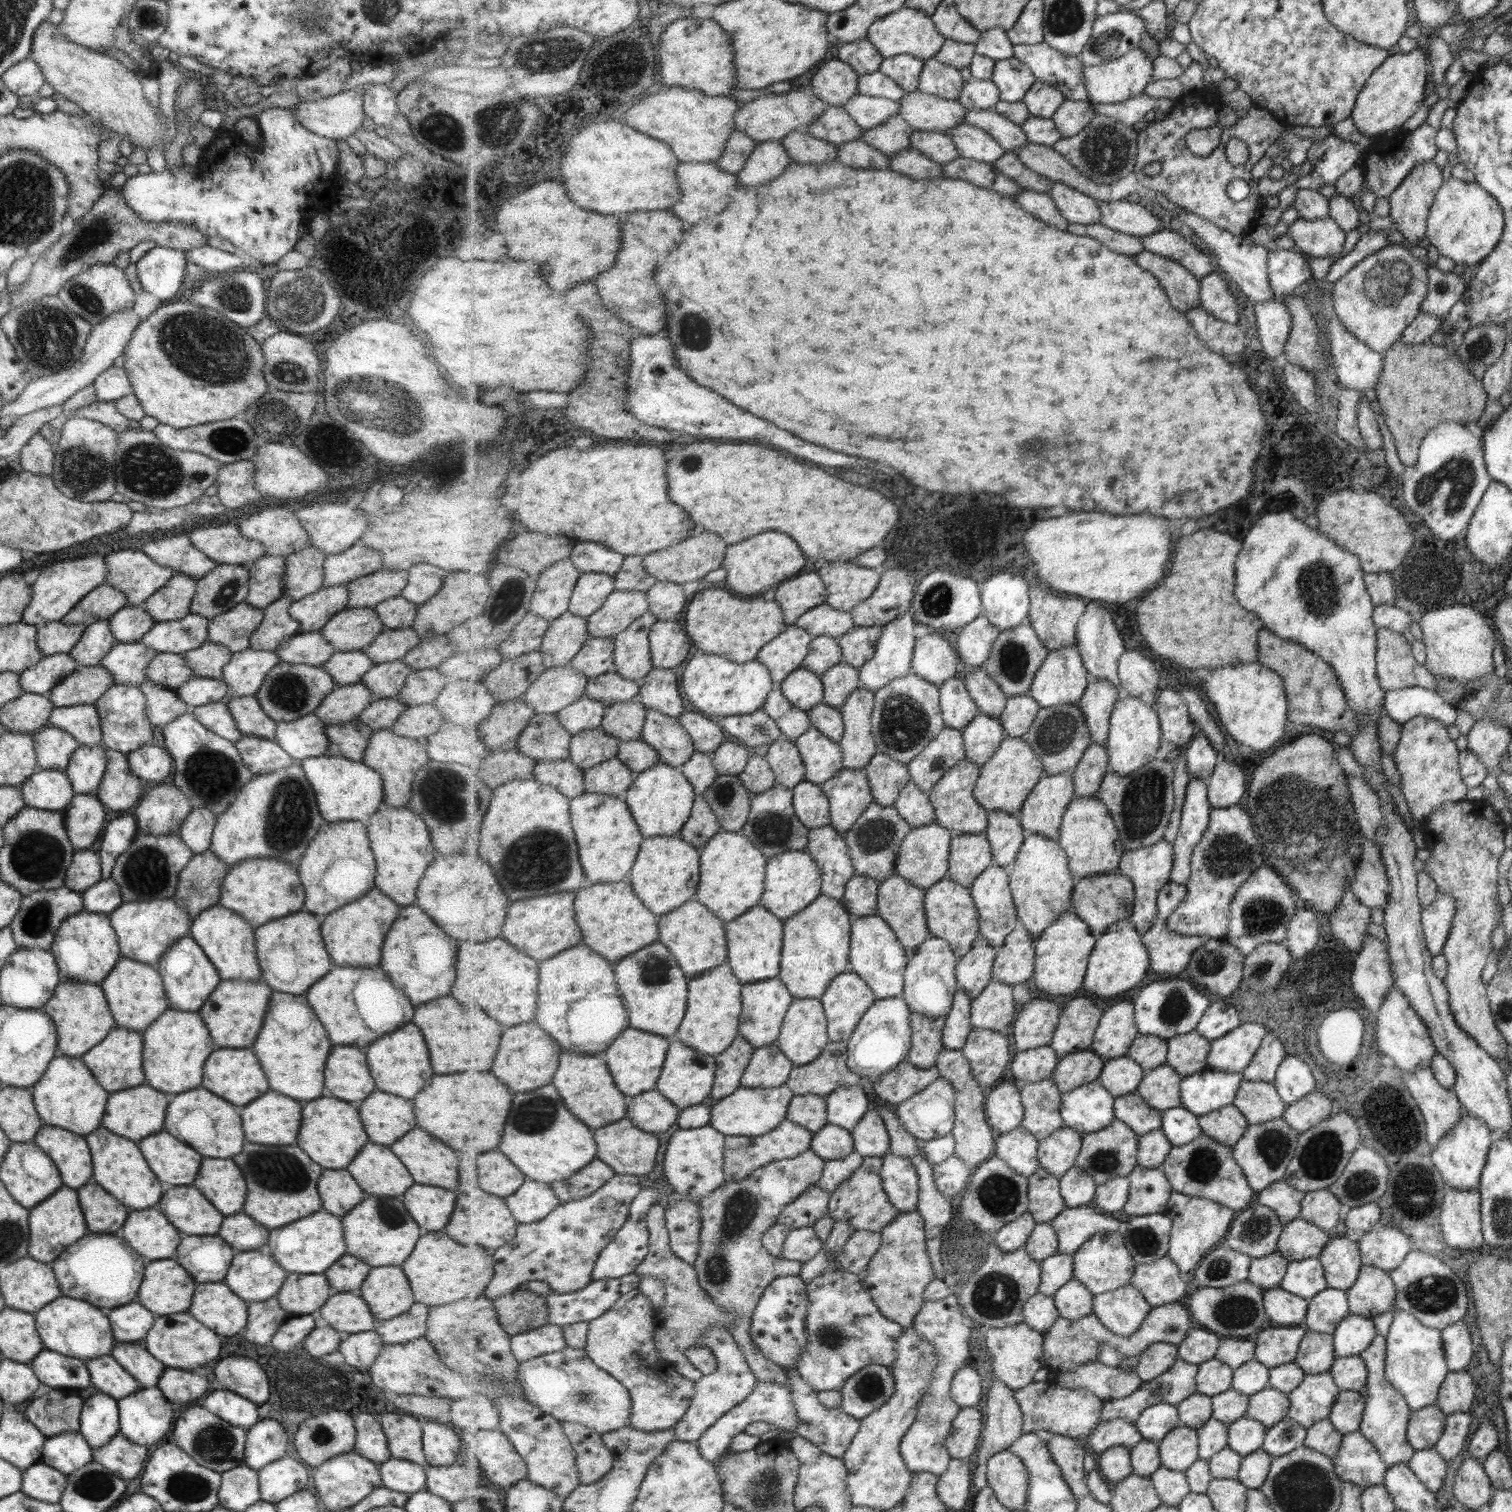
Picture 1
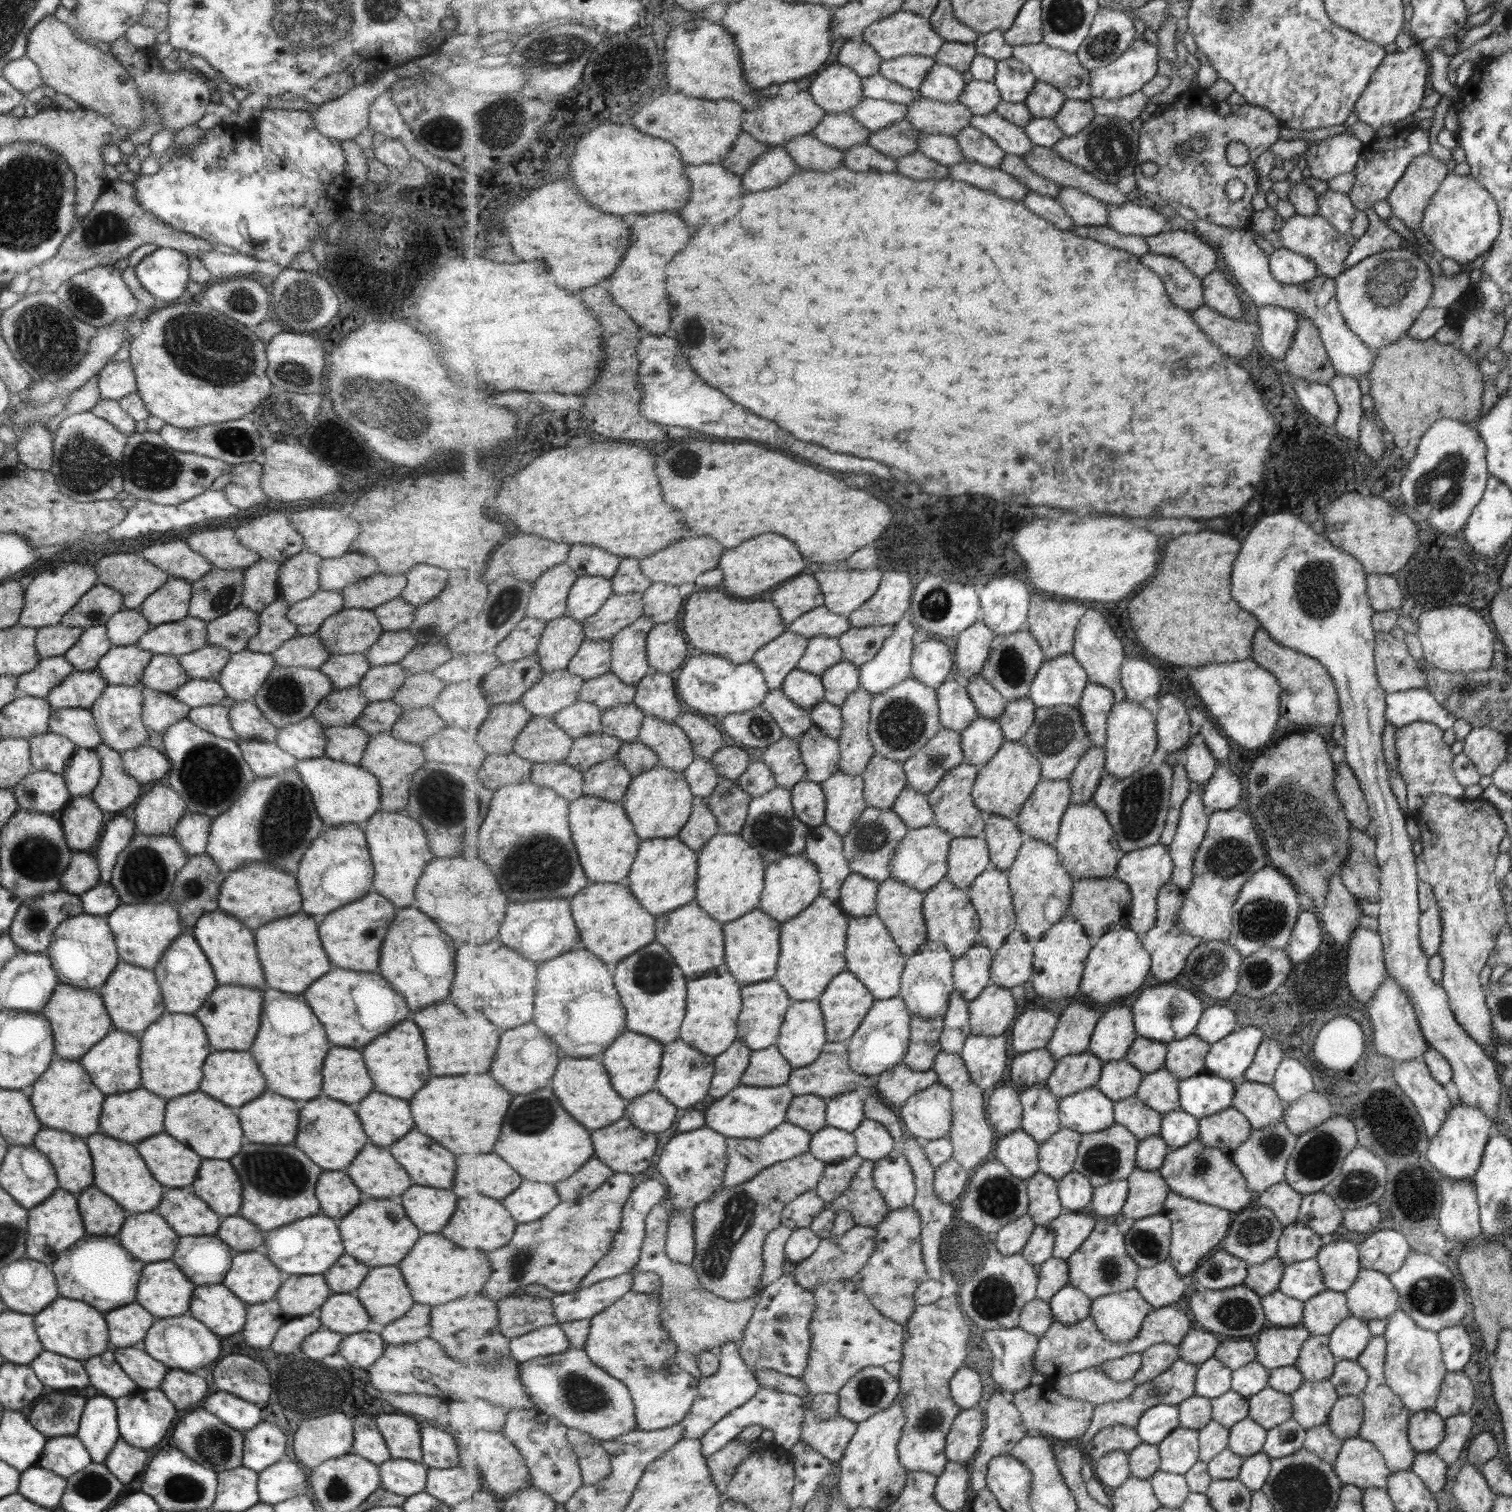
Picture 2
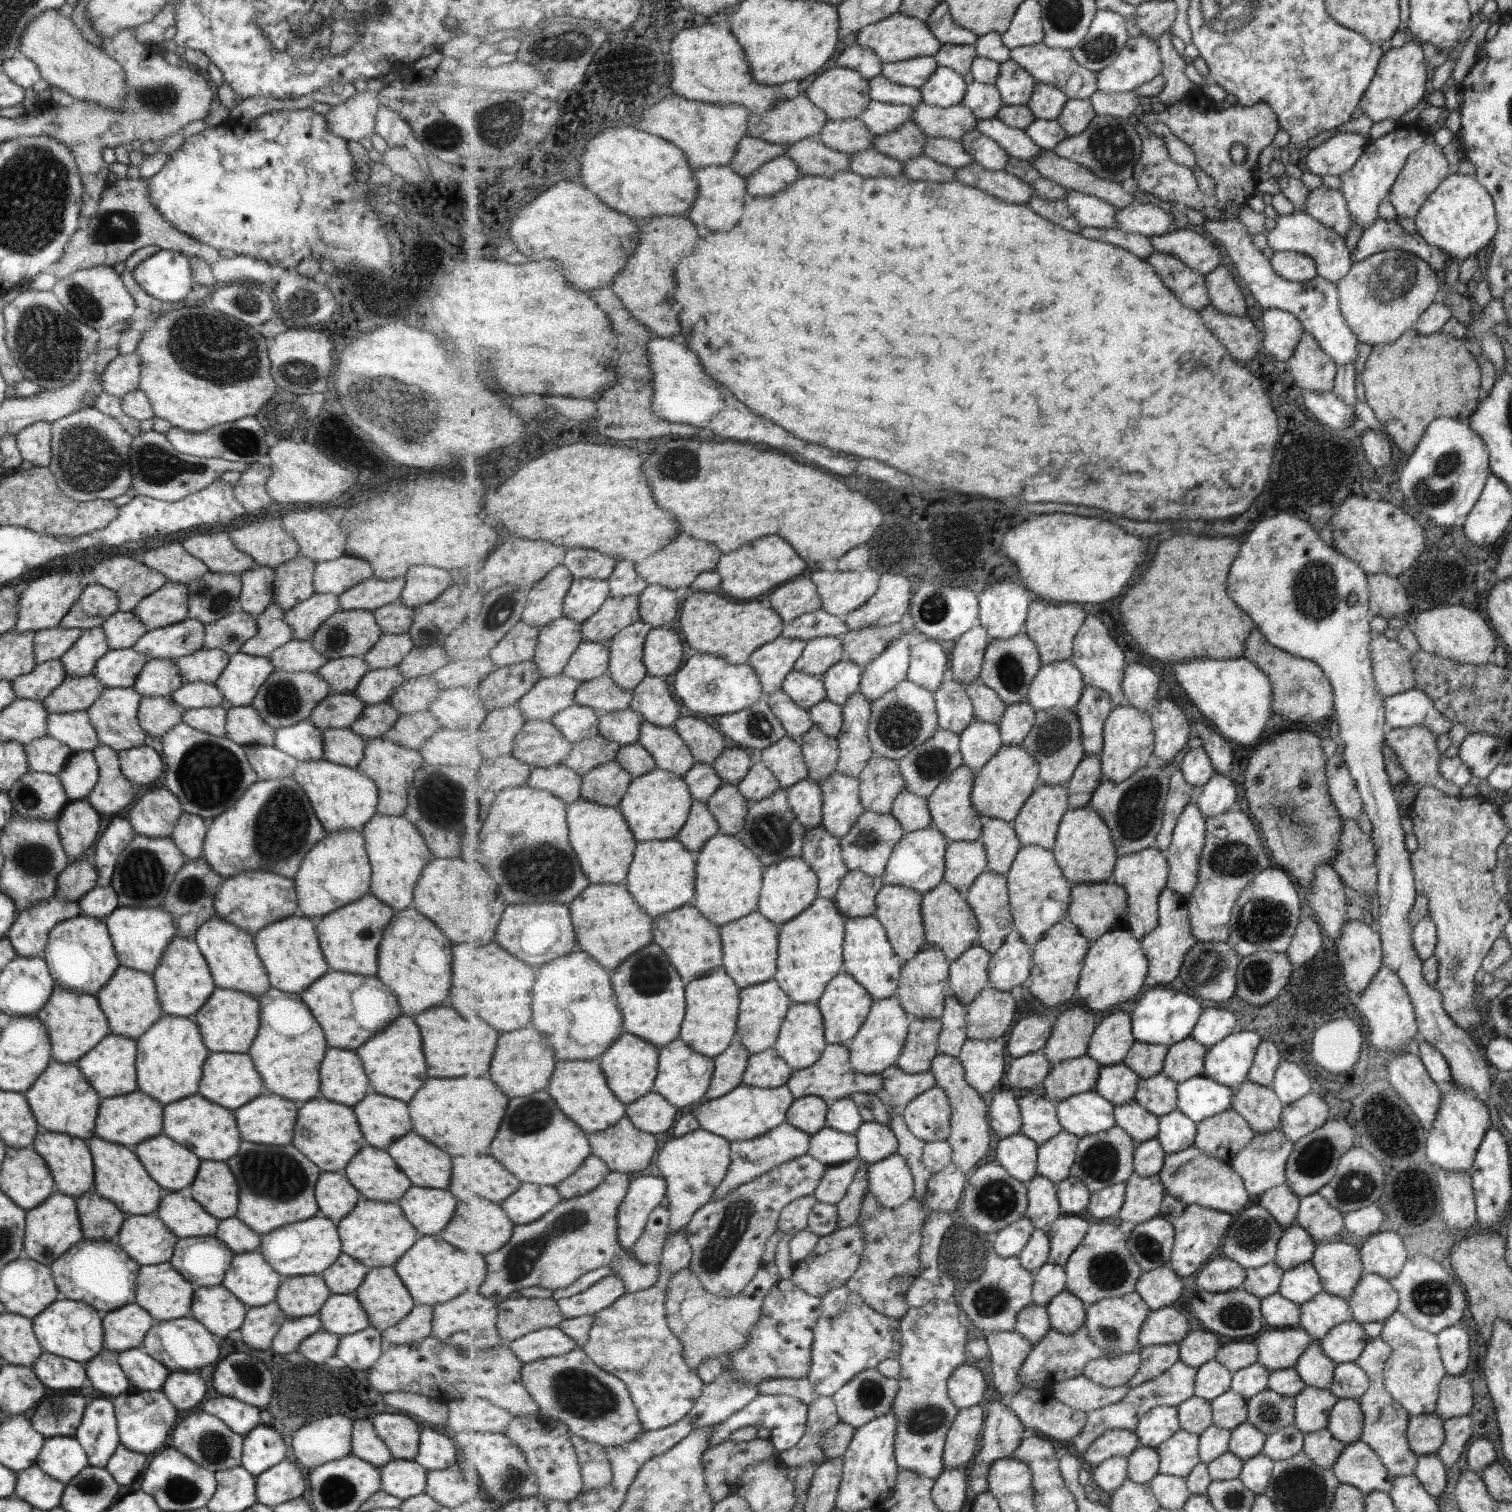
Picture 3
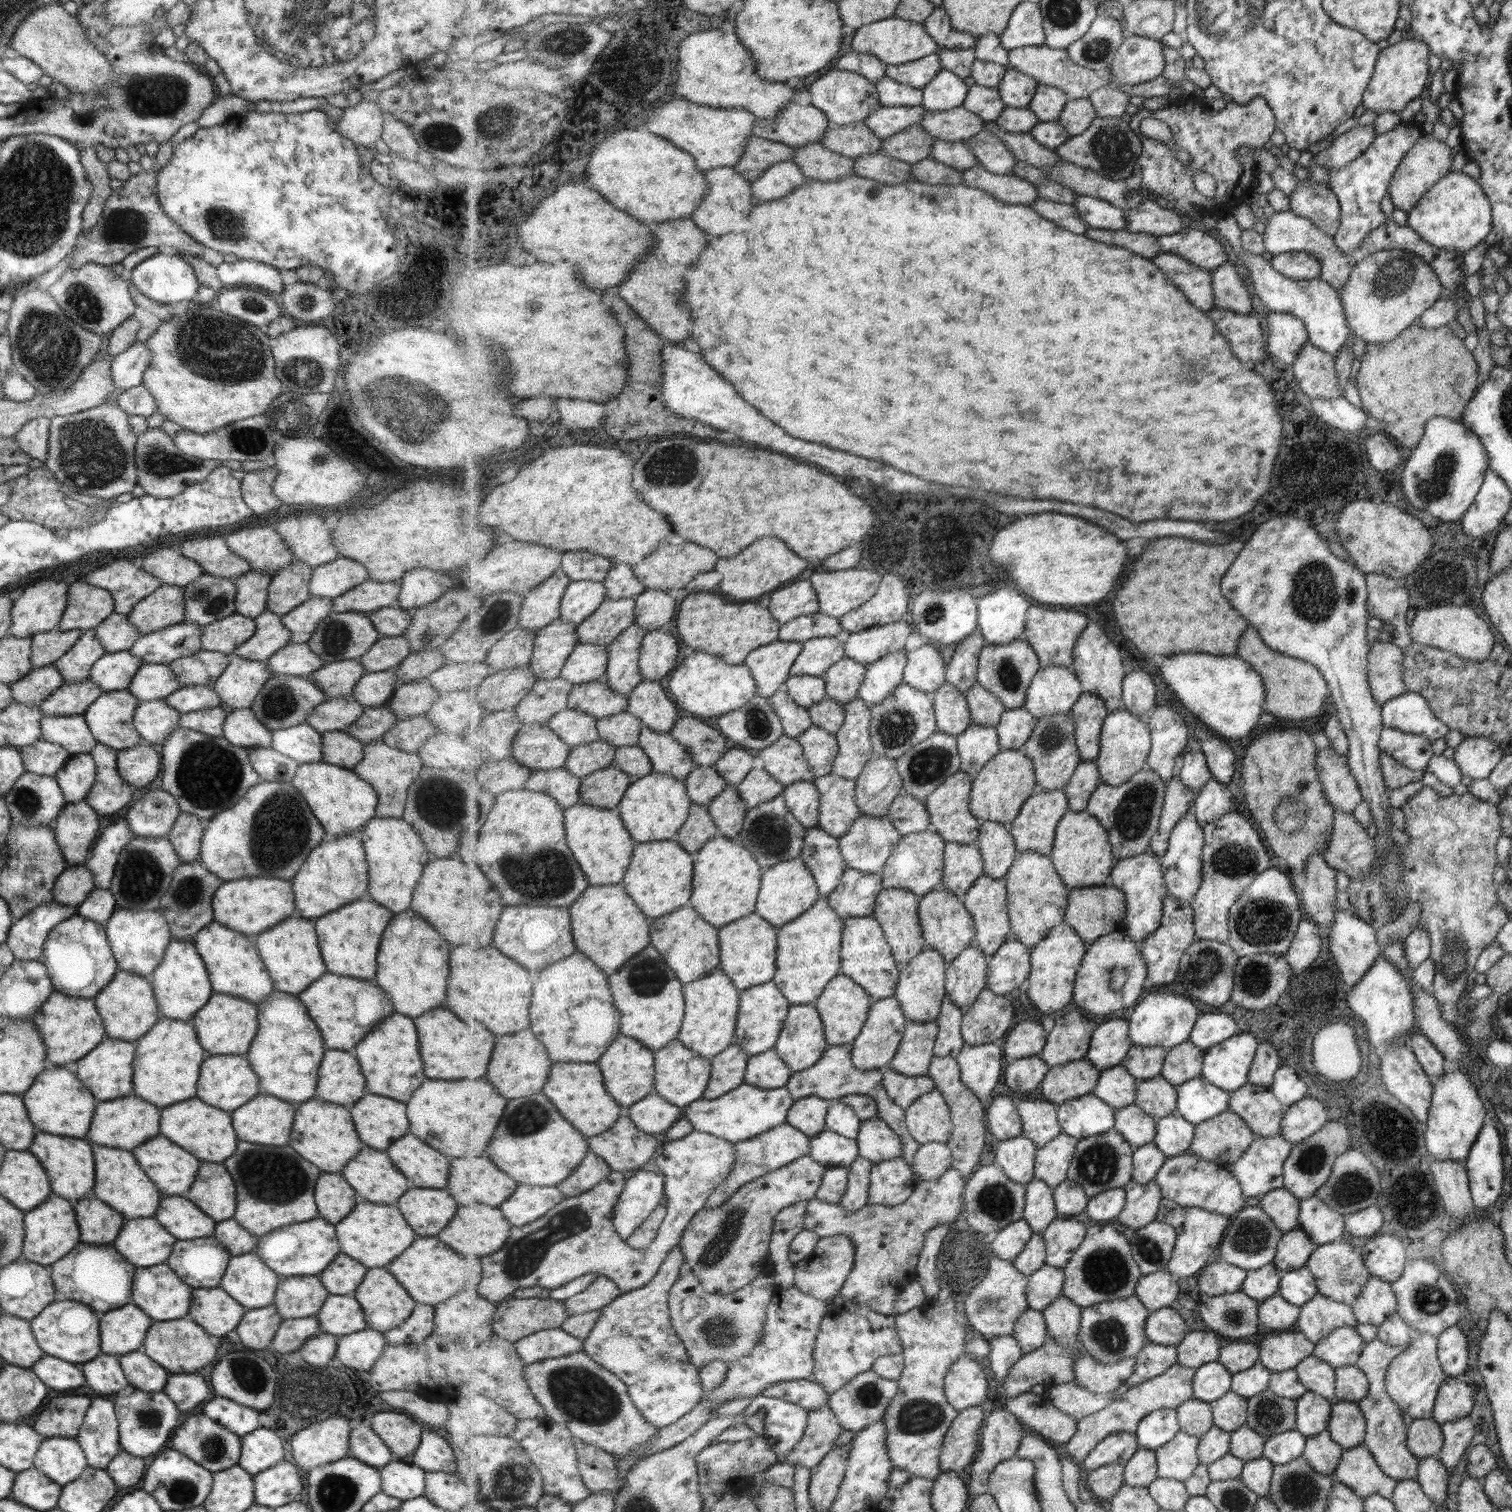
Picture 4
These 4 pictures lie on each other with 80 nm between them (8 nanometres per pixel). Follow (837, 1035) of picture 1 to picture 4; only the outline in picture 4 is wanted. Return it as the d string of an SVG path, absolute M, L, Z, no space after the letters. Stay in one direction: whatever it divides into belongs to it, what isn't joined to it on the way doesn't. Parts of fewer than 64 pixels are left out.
M840 972L825 987L824 993L815 1002L820 1011L821 1019L823 1019L828 1044L835 1046L854 1043L856 1038L860 1036L865 1023L868 1022L873 1003L873 996L865 990L865 987Z

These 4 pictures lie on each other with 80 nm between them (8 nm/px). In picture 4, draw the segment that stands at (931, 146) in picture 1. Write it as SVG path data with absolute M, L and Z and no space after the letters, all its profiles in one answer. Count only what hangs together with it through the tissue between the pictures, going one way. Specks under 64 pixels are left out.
M936 139L931 158L952 166L962 173L979 164L978 158L973 154L966 142L953 142Z

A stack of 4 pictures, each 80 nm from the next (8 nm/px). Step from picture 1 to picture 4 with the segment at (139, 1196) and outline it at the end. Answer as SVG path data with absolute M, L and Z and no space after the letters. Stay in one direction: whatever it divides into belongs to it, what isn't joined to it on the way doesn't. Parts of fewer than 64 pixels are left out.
M89 1142L94 1158L94 1186L92 1193L95 1198L105 1202L109 1208L113 1208L125 1220L133 1218L154 1217L157 1206L159 1206L159 1192L149 1182L149 1178L140 1169L136 1160L133 1160L131 1152L125 1150L113 1150L113 1148L103 1148L98 1144Z

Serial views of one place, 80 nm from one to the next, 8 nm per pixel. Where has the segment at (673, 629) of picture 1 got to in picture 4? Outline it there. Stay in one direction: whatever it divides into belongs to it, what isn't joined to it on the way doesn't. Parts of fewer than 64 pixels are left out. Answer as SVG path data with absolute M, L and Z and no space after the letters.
M664 628L647 632L640 651L640 671L644 680L667 680L678 667L679 642Z

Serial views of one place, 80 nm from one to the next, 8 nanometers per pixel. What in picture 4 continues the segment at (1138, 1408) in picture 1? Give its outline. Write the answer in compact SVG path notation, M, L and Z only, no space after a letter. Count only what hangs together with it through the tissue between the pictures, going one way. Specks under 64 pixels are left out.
M1177 1362L1160 1377L1132 1386L1127 1392L1122 1394L1121 1398L1112 1402L1107 1408L1080 1419L1076 1434L1066 1444L1066 1449L1069 1451L1070 1456L1081 1463L1096 1448L1097 1444L1105 1440L1107 1436L1117 1432L1136 1433L1141 1420L1148 1414L1155 1410L1177 1408L1180 1404L1191 1400L1195 1397L1193 1383L1196 1372L1197 1369L1185 1367Z

